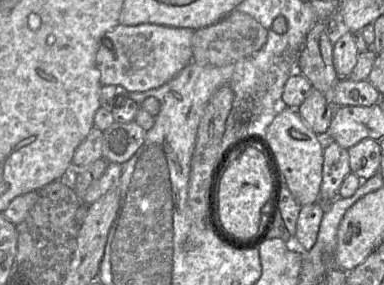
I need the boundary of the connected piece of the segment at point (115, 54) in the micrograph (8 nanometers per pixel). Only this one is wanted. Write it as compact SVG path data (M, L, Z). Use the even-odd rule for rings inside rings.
M118 24L99 38L96 65L101 85L119 85L128 92L143 92L162 86L192 62L194 31L157 24Z

